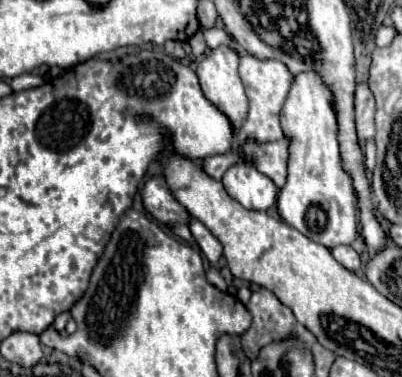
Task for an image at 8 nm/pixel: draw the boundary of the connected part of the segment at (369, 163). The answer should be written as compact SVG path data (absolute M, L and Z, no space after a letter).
M374 140L368 141L363 148L364 148L364 156L365 156L364 165L366 167L366 170L371 174L376 164L375 141Z

